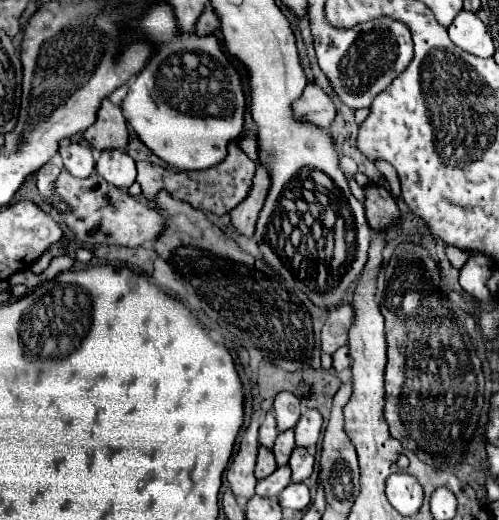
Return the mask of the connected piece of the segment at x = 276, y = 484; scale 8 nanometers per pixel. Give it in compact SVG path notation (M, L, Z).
M282 465L272 475L258 481L256 493L262 495L262 497L276 497L286 485L290 485L290 467Z

